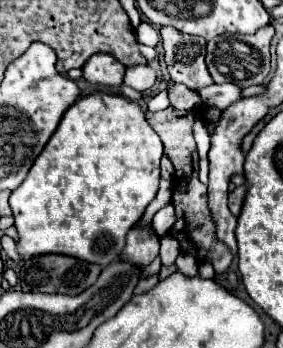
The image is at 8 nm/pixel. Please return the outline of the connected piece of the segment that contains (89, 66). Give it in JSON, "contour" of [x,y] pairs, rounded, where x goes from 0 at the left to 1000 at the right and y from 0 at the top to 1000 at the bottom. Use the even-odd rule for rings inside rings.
{"contour":[[[336,155],[293,190],[293,218],[357,247],[428,247],[442,218],[442,190],[392,155]]]}

